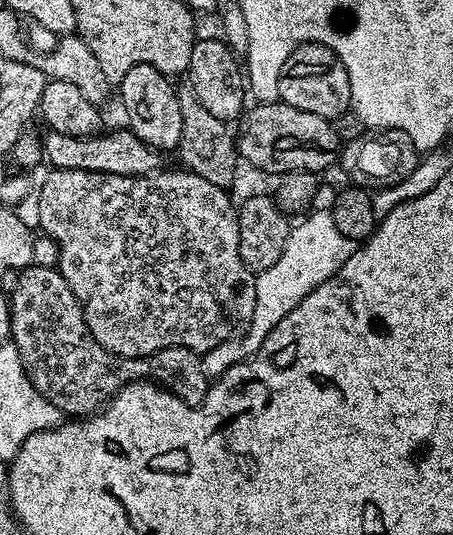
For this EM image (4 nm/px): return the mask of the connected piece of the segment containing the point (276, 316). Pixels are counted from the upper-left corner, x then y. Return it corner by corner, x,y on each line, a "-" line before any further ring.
309,211
303,217
300,225
293,227
286,238
286,250
265,272
256,276
256,297
254,298
254,314
250,318
247,327
243,329
232,340
222,342
214,346
214,350
203,353
200,361
202,370
209,378
215,378
226,374
230,366
238,366
243,360
248,360
259,352
266,334
306,298
322,282
326,282
330,277
339,272
340,267
350,258
354,251
354,242
346,238
338,231
338,226
334,226
334,218
331,211
324,212

